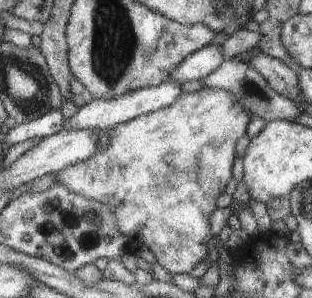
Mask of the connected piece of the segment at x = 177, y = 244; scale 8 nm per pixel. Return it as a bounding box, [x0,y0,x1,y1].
[58,86,253,273]

